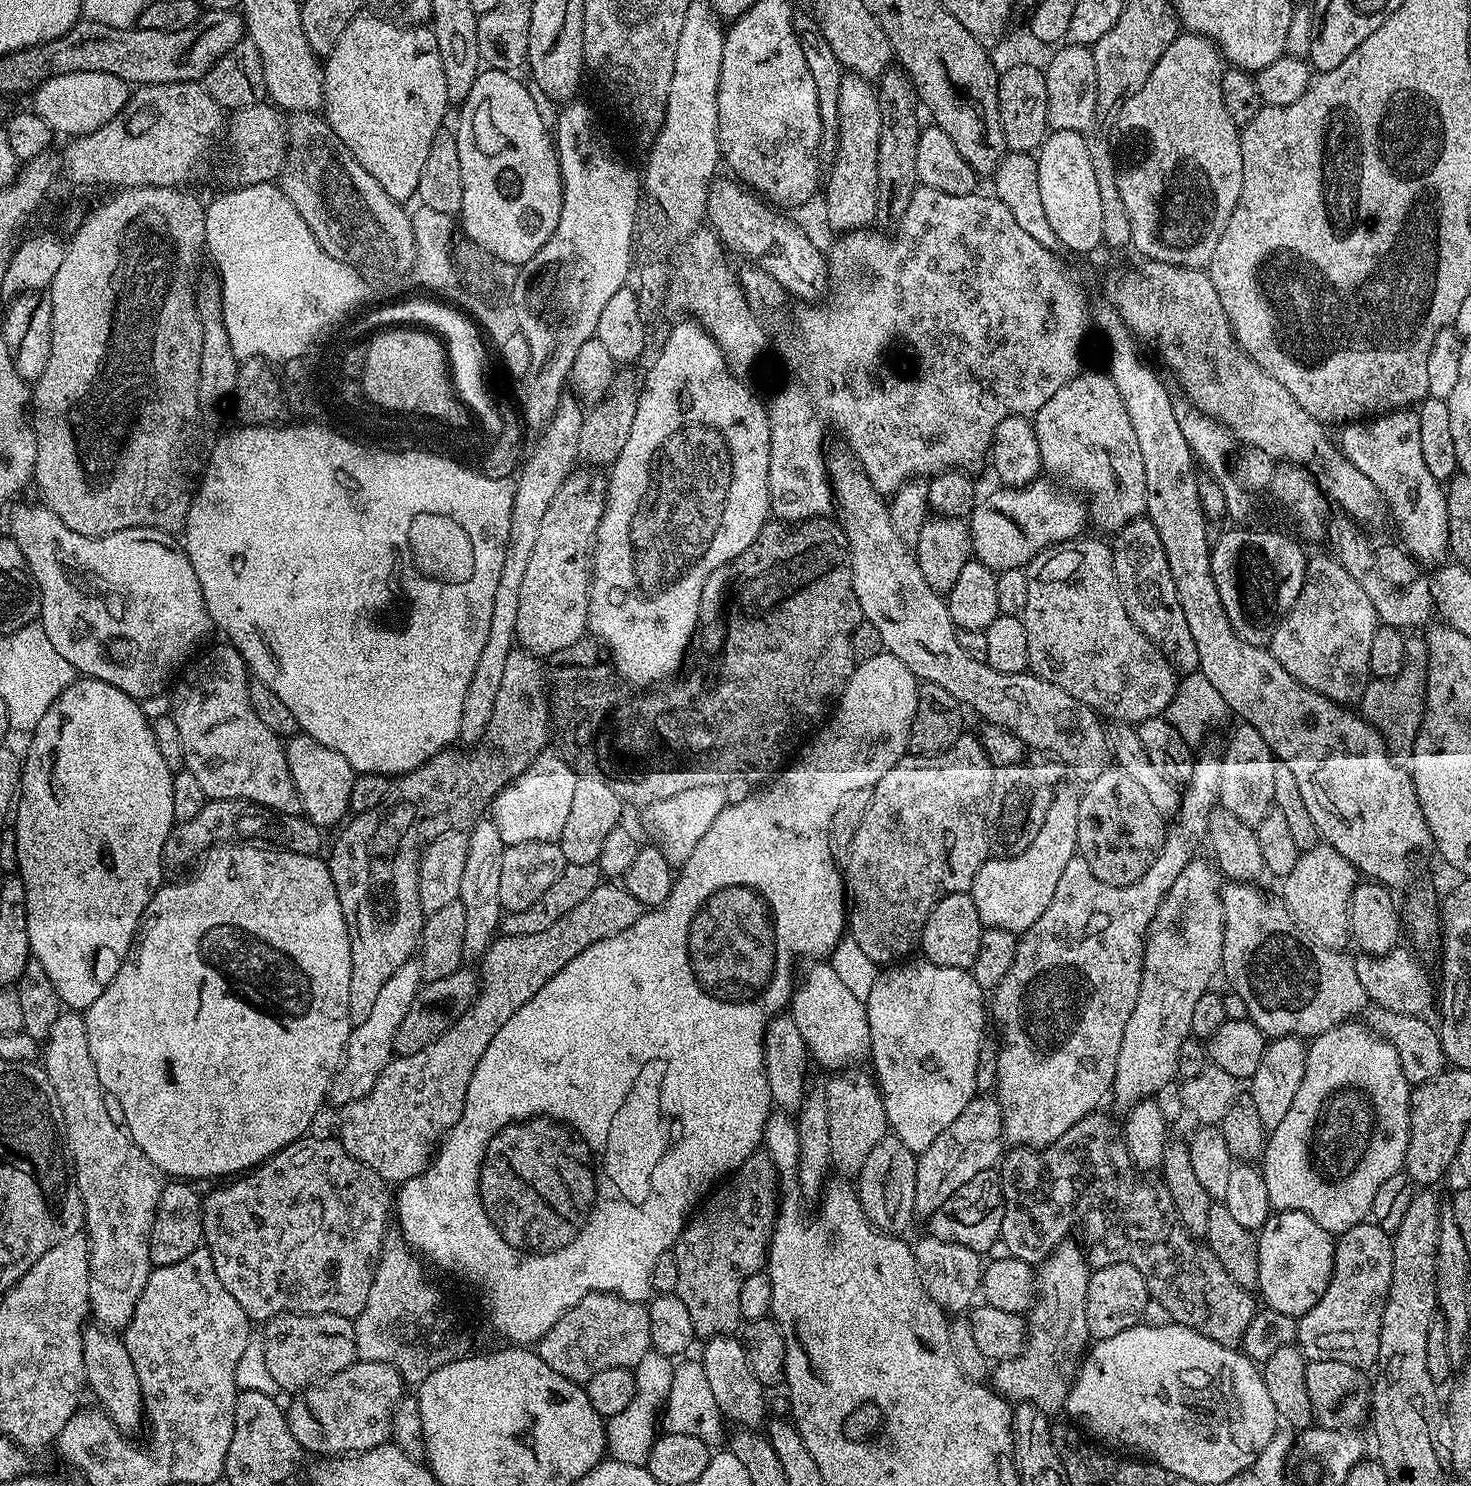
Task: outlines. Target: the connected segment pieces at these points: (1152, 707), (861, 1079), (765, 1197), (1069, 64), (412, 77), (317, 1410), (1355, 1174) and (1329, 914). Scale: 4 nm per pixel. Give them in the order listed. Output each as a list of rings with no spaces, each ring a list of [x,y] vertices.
[[[1084,539],[1049,544],[1026,566],[1028,585],[1022,619],[1026,626],[1028,668],[1032,675],[1054,682],[1054,686],[1066,690],[1066,694],[1078,698],[1078,702],[1101,717],[1109,716],[1109,721],[1135,726],[1141,720],[1164,716],[1170,702],[1176,699],[1177,669],[1160,653],[1152,639],[1138,630],[1130,614],[1126,614],[1116,577],[1110,574],[1109,541]]]
[[[853,1066],[837,1071],[828,1080],[828,1085],[822,1088],[824,1097],[826,1098],[826,1111],[830,1113],[830,1158],[832,1159],[831,1167],[836,1168],[841,1177],[856,1178],[859,1177],[862,1166],[866,1162],[866,1158],[870,1154],[870,1150],[874,1150],[874,1146],[878,1146],[878,1142],[883,1136],[889,1135],[888,1119],[886,1118],[886,1106],[884,1105],[884,1097],[880,1095],[879,1087],[871,1075],[868,1076],[864,1072],[859,1072],[859,1067]]]
[[[758,1150],[723,1181],[725,1184],[721,1192],[713,1191],[699,1205],[683,1234],[676,1240],[674,1251],[678,1258],[678,1286],[674,1294],[682,1298],[686,1305],[686,1310],[694,1321],[697,1337],[726,1336],[741,1327],[738,1293],[742,1291],[742,1282],[746,1282],[750,1274],[761,1271],[768,1262],[768,1244],[772,1241],[772,1227],[776,1224],[778,1211],[776,1179],[778,1173],[775,1162],[768,1157],[767,1151]]]
[[[1065,43],[1053,52],[1056,53],[1048,68],[1043,69],[1048,99],[1048,127],[1052,130],[1087,133],[1094,125],[1094,106],[1098,102],[1098,78],[1091,47]]]
[[[379,14],[356,16],[342,30],[338,46],[323,61],[324,107],[322,115],[328,125],[346,142],[352,156],[397,202],[408,202],[418,190],[430,142],[442,130],[440,124],[450,109],[446,74],[442,74],[442,57],[438,55],[438,38],[431,27],[401,26]]]
[[[357,1359],[346,1370],[305,1388],[292,1405],[287,1405],[290,1434],[305,1453],[317,1452],[320,1458],[339,1458],[387,1444],[392,1434],[392,1415],[406,1396],[404,1388],[406,1382],[394,1366]]]
[[[1349,1022],[1334,1026],[1330,1030],[1326,1030],[1326,1034],[1315,1037],[1307,1045],[1307,1049],[1308,1057],[1306,1058],[1306,1070],[1302,1074],[1302,1086],[1298,1086],[1298,1094],[1294,1094],[1294,1103],[1290,1105],[1286,1118],[1282,1118],[1282,1122],[1278,1122],[1278,1126],[1271,1129],[1270,1135],[1267,1137],[1262,1157],[1262,1171],[1266,1190],[1270,1194],[1270,1206],[1275,1211],[1305,1212],[1310,1214],[1310,1218],[1314,1218],[1314,1222],[1318,1222],[1318,1226],[1322,1226],[1330,1233],[1339,1234],[1350,1230],[1355,1224],[1365,1223],[1369,1219],[1374,1206],[1374,1194],[1378,1194],[1378,1186],[1382,1186],[1382,1182],[1386,1182],[1386,1178],[1390,1178],[1404,1167],[1408,1139],[1412,1133],[1413,1085],[1409,1084],[1408,1079],[1402,1074],[1402,1062],[1394,1050],[1394,1046],[1389,1040],[1377,1036],[1367,1023]]]
[[[1318,843],[1308,852],[1301,852],[1294,870],[1283,877],[1282,903],[1296,919],[1296,925],[1323,948],[1344,950],[1350,944],[1350,902],[1358,883],[1358,873],[1349,860],[1326,843]]]

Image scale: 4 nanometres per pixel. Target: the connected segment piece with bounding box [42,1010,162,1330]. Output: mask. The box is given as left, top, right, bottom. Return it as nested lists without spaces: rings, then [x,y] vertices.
[[[61,1011],[58,1022],[54,1022],[47,1040],[43,1041],[42,1067],[44,1073],[50,1078],[50,1086],[54,1086],[54,1094],[58,1094],[58,1106],[62,1106],[68,1150],[72,1153],[72,1171],[76,1174],[76,1185],[84,1207],[82,1228],[88,1238],[90,1312],[95,1323],[109,1330],[123,1330],[134,1318],[134,1306],[138,1298],[142,1298],[142,1290],[146,1290],[146,1278],[152,1273],[154,1267],[150,1258],[148,1239],[154,1226],[162,1176],[150,1162],[150,1158],[142,1154],[140,1147],[121,1127],[117,1117],[115,1115],[112,1117],[108,1113],[109,1101],[98,1082],[98,1070],[94,1070],[94,1058],[90,1058],[86,1022],[79,1011]]]

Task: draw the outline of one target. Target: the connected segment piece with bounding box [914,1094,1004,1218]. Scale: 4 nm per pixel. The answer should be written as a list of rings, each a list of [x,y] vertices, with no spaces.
[[[995,1095],[973,1096],[966,1110],[962,1110],[962,1114],[958,1114],[958,1118],[954,1118],[954,1122],[950,1122],[950,1126],[946,1126],[946,1130],[942,1130],[942,1134],[938,1134],[934,1142],[930,1142],[927,1150],[919,1153],[914,1198],[916,1216],[932,1216],[934,1210],[942,1206],[942,1202],[946,1202],[946,1198],[950,1198],[950,1194],[954,1194],[958,1186],[966,1186],[966,1182],[970,1182],[974,1174],[995,1169],[1002,1156],[1000,1144],[1002,1145],[1003,1134],[1002,1110]]]

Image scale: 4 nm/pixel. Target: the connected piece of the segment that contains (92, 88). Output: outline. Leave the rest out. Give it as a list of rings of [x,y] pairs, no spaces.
[[[75,72],[74,74],[58,74],[51,76],[46,82],[42,82],[31,93],[30,104],[31,111],[38,114],[38,118],[42,118],[42,122],[46,122],[46,126],[52,128],[53,133],[64,135],[64,138],[77,138],[87,133],[98,130],[106,122],[110,122],[110,118],[117,116],[126,105],[130,95],[130,85],[122,78],[118,78],[114,74],[102,74],[101,72]]]

